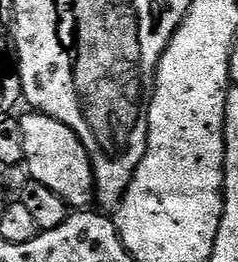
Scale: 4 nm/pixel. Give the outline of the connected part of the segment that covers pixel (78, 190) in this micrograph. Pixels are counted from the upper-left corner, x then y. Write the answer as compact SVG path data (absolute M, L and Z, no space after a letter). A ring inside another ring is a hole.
M30 110L27 113L26 117L21 117L20 123L24 140L24 168L30 171L29 179L48 186L52 194L60 194L71 209L89 209L95 199L94 171L80 138L76 138L74 131L64 126L64 122L44 112Z

